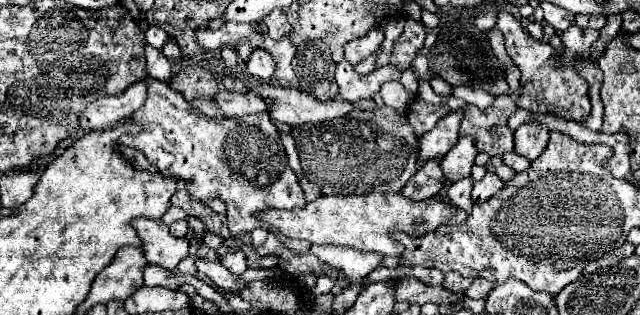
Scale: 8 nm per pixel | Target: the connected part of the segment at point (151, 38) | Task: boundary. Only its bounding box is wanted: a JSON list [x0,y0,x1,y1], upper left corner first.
[146,27,170,49]

